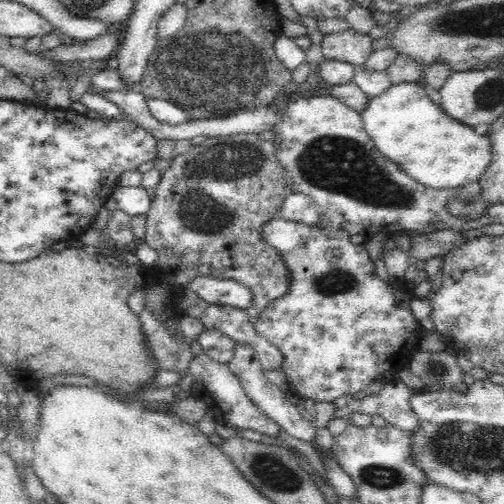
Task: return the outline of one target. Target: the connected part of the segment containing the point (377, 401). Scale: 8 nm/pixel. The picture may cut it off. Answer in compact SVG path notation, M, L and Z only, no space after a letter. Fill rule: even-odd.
M397 377L384 383L379 392L361 399L350 399L346 406L334 412L330 420L343 419L350 424L354 414L368 414L371 418L380 416L400 430L412 431L419 422L409 406L410 396L410 388Z

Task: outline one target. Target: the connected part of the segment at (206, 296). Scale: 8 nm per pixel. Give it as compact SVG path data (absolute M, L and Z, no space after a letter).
M200 276L187 283L185 290L192 290L208 305L229 305L252 312L251 291L234 280Z

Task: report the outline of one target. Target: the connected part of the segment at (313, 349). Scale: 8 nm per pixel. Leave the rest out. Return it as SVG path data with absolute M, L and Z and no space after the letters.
M276 216L270 221L262 224L260 234L262 235L262 239L266 241L266 244L270 245L270 247L274 247L276 253L282 257L282 262L284 262L286 269L289 272L290 285L288 291L280 300L276 300L272 302L270 306L266 306L266 310L264 310L261 315L254 315L252 313L252 318L255 317L255 319L258 320L258 322L254 324L256 333L262 335L264 339L267 339L271 345L276 347L282 354L283 360L282 364L280 364L280 370L285 374L289 384L288 388L293 394L302 398L303 402L332 403L335 398L342 396L342 394L355 394L366 386L371 385L373 381L376 381L376 378L378 378L380 374L384 374L386 370L396 370L398 373L406 370L411 356L420 350L419 341L421 340L424 331L421 328L420 323L416 321L410 313L410 302L415 299L412 296L412 291L407 288L407 281L405 279L400 279L398 282L389 286L386 282L382 282L376 275L374 264L371 262L365 245L354 245L350 242L349 234L344 231L344 229L322 230L318 229L318 227L314 227L314 225L297 223Z

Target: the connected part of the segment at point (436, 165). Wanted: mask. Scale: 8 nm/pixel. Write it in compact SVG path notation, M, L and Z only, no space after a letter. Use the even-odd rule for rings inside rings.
M417 82L392 84L382 94L369 97L360 118L374 147L428 188L451 189L476 182L490 164L490 137L448 117Z

